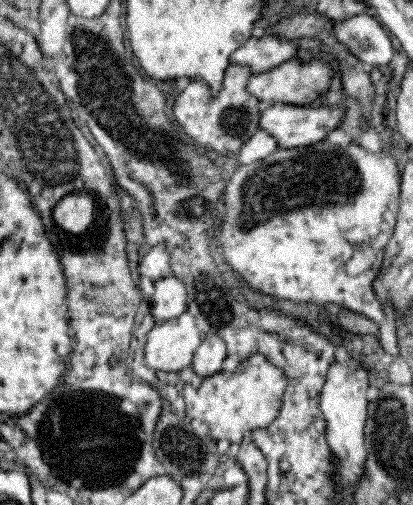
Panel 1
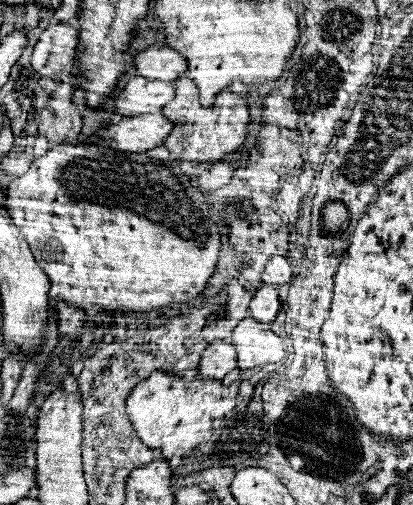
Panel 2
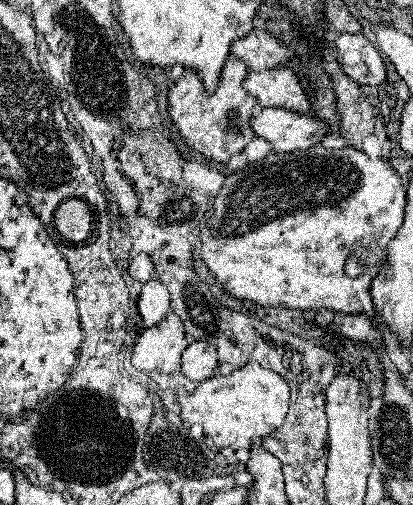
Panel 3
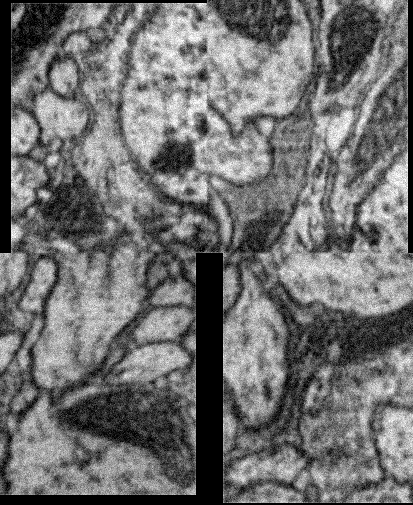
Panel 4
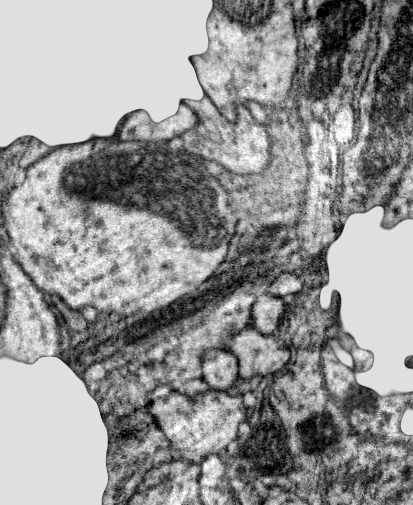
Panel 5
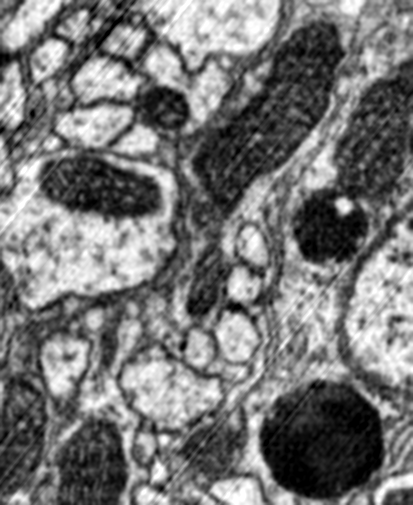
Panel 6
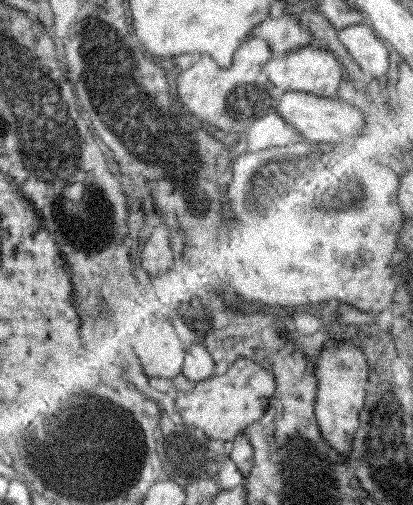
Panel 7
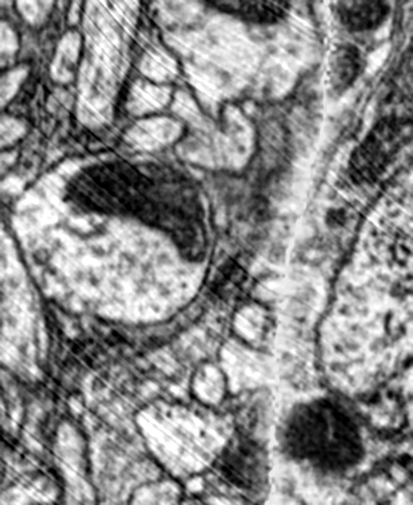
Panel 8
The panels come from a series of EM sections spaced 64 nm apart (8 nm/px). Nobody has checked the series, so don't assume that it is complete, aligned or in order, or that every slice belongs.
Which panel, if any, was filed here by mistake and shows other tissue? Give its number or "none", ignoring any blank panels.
none

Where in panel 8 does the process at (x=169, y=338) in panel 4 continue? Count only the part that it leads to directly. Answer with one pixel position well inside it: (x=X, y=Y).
(x=144, y=98)

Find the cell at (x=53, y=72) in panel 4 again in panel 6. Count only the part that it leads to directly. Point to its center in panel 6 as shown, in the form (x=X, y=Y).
(x=244, y=285)

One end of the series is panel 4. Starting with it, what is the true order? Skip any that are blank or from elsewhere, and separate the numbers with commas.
4, 5, 8, 2, 3, 1, 7, 6

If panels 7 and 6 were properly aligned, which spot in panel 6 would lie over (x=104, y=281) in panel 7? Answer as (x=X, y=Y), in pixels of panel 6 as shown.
(x=308, y=284)

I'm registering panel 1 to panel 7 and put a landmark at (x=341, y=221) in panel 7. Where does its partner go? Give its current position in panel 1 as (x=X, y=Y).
(x=343, y=217)

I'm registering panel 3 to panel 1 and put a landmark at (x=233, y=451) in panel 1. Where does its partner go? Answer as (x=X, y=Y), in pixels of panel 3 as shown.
(x=245, y=452)

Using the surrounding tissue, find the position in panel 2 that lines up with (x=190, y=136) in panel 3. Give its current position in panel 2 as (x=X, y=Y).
(x=221, y=138)

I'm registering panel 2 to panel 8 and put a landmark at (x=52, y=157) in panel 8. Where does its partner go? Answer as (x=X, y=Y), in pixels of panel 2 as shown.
(x=44, y=146)

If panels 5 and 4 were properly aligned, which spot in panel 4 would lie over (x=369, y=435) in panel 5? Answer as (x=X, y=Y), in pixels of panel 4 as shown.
(x=185, y=193)

